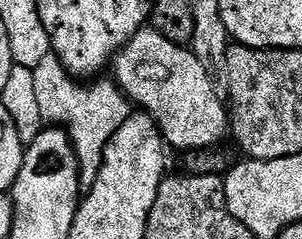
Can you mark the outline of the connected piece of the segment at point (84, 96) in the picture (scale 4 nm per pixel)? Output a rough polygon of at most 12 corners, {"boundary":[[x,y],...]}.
{"boundary":[[53,54],[31,73],[41,118],[66,131],[79,187],[132,105],[114,79],[80,82]]}

